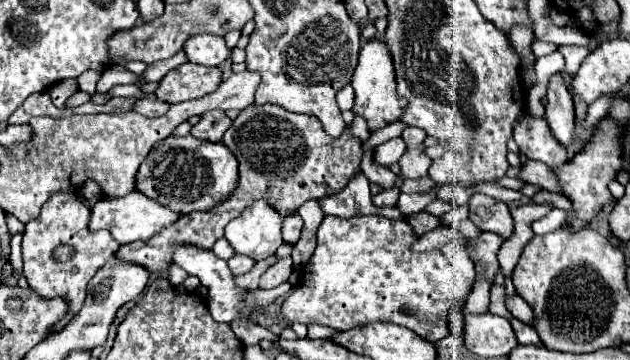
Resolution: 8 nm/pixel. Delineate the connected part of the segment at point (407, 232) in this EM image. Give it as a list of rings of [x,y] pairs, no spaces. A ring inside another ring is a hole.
[[[327,215],[317,229],[317,249],[309,263],[301,269],[301,283],[287,295],[281,305],[281,313],[291,323],[317,323],[339,331],[371,325],[375,321],[393,323],[411,329],[425,341],[437,343],[447,335],[447,311],[449,307],[471,293],[467,281],[457,281],[453,267],[447,263],[441,251],[415,253],[411,245],[419,239],[405,217],[389,219],[383,215],[363,215],[353,219],[341,219]]]

